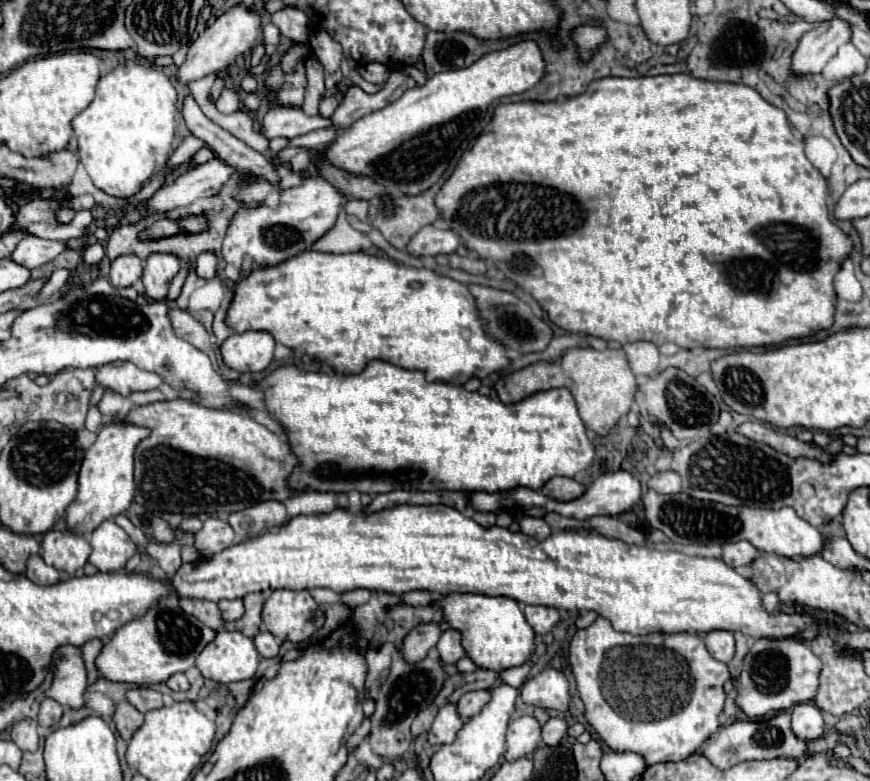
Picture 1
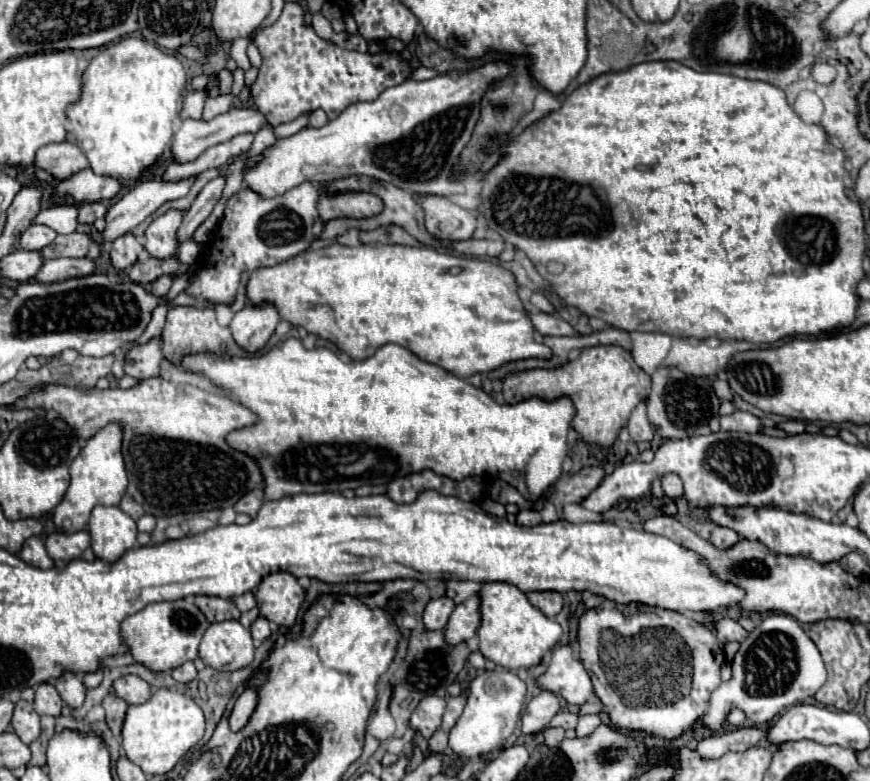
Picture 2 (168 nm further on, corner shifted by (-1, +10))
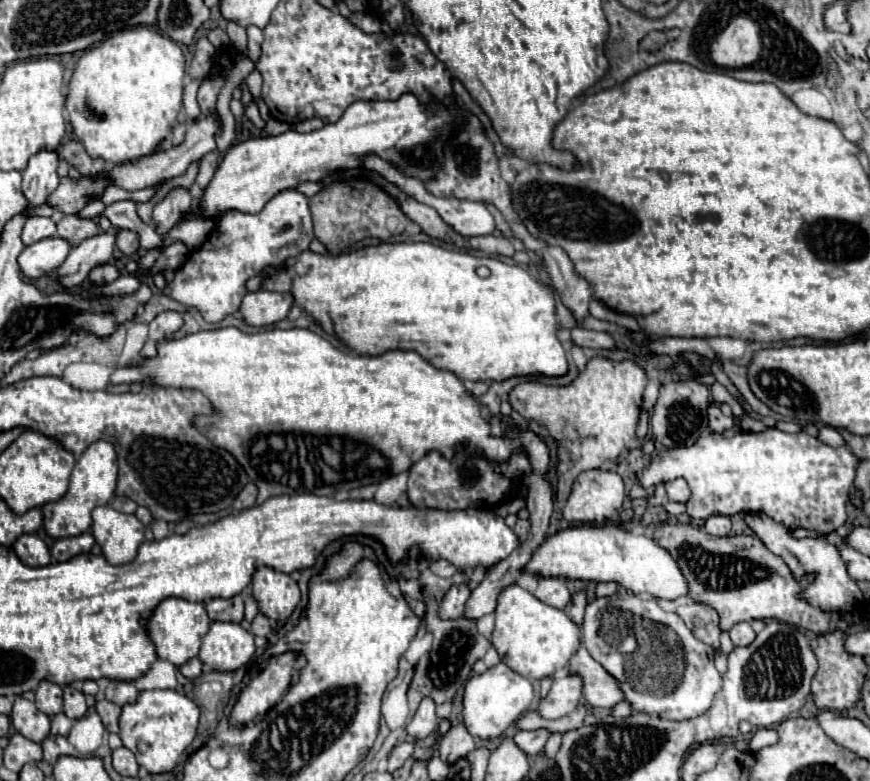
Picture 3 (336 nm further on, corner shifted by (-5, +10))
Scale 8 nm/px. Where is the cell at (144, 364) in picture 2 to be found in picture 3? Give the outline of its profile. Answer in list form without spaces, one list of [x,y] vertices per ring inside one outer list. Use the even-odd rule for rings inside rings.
[[[163,311],[149,323],[149,341],[141,349],[141,357],[155,357],[157,343],[161,339],[169,339],[175,331],[183,327],[183,313]]]

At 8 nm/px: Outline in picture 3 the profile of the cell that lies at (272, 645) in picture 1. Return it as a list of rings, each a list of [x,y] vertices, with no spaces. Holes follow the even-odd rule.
[[[261,613],[255,615],[255,619],[253,619],[251,625],[253,625],[253,635],[257,635],[257,637],[267,637],[271,633],[269,619],[265,615],[261,615]]]

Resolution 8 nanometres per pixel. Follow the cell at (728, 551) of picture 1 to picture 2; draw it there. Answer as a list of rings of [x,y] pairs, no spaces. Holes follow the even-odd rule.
[[[713,527],[713,531],[711,531],[711,543],[719,549],[729,549],[735,543],[739,543],[739,539],[741,537],[737,535],[737,531],[727,529],[727,527]]]

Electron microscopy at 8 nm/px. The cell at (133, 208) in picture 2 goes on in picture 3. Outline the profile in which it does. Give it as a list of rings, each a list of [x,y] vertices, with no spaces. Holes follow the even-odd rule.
[[[103,233],[99,237],[85,239],[77,247],[73,247],[63,265],[57,269],[57,279],[61,287],[71,289],[87,281],[87,275],[93,267],[105,265],[113,257],[113,245],[115,235]]]

